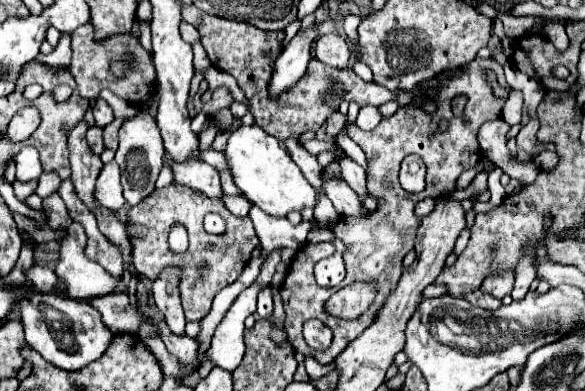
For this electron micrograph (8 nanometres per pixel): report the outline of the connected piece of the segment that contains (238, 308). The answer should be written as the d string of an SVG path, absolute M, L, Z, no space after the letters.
M274 250L268 260L262 264L262 272L258 274L258 278L244 290L240 292L240 296L234 300L234 304L230 306L230 310L226 312L224 320L220 322L220 326L216 328L214 332L214 338L212 338L212 344L208 348L208 352L204 354L204 360L210 358L216 366L220 366L222 370L228 370L228 372L234 372L236 366L240 366L242 358L244 358L244 350L246 350L246 344L244 344L244 320L248 316L252 316L256 312L256 300L258 300L258 294L272 284L272 276L276 272L276 264L280 262L280 250Z

